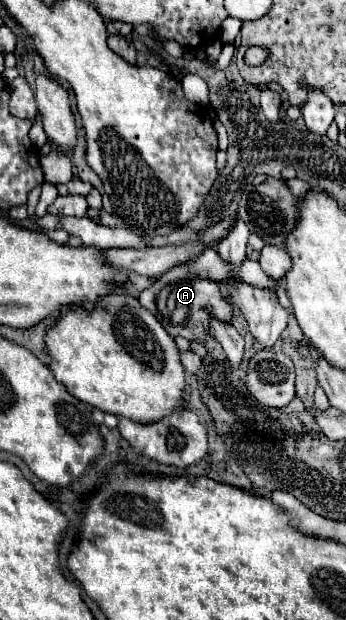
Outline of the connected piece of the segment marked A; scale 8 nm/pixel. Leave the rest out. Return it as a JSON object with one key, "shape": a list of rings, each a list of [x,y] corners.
{"shape":[[[175,266],[169,272],[165,272],[161,278],[157,278],[151,288],[139,294],[139,302],[157,316],[157,320],[171,336],[183,336],[187,340],[201,344],[205,344],[205,340],[213,334],[211,318],[217,318],[223,324],[231,324],[233,318],[233,306],[229,298],[223,294],[219,280],[193,274],[189,272],[189,268],[181,266]]]}

